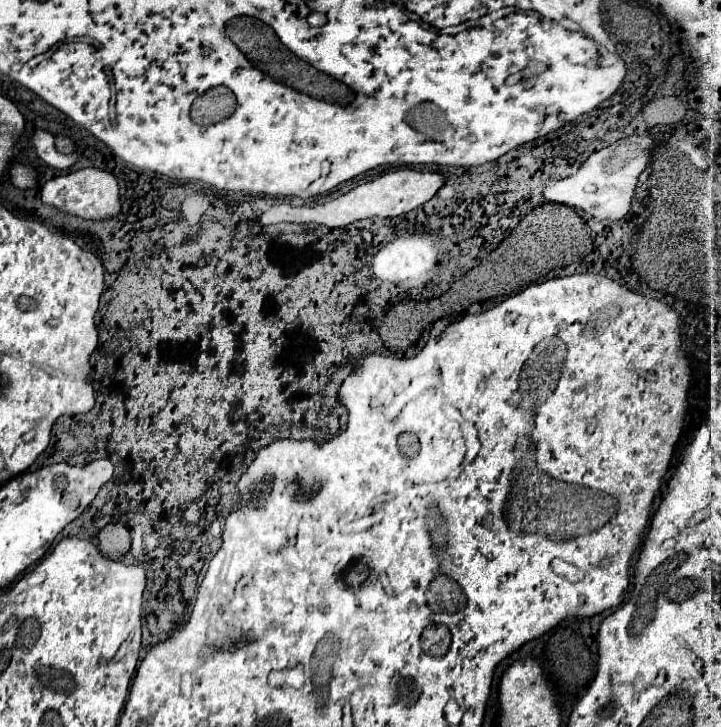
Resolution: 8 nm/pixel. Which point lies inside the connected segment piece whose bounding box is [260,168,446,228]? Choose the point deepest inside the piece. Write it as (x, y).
(399, 191)

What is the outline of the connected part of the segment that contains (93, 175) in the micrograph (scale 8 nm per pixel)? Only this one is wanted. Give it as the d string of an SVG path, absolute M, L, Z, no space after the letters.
M84 168L78 172L54 176L52 180L48 180L42 186L40 198L42 198L42 204L54 206L60 212L80 216L84 220L88 220L88 218L112 218L112 216L118 216L122 210L120 188L118 188L116 178L110 172L98 170L98 168Z

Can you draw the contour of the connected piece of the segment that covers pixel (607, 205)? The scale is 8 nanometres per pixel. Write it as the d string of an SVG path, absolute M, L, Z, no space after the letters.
M634 134L634 136L622 138L594 152L592 156L588 156L576 174L550 182L544 188L544 198L548 202L562 202L566 206L572 206L574 210L582 210L596 220L610 220L610 222L622 220L632 206L632 198L634 198L640 172L650 164L652 148L658 142L662 144L662 140L666 140L666 136L662 134L660 138L648 136L648 134Z

